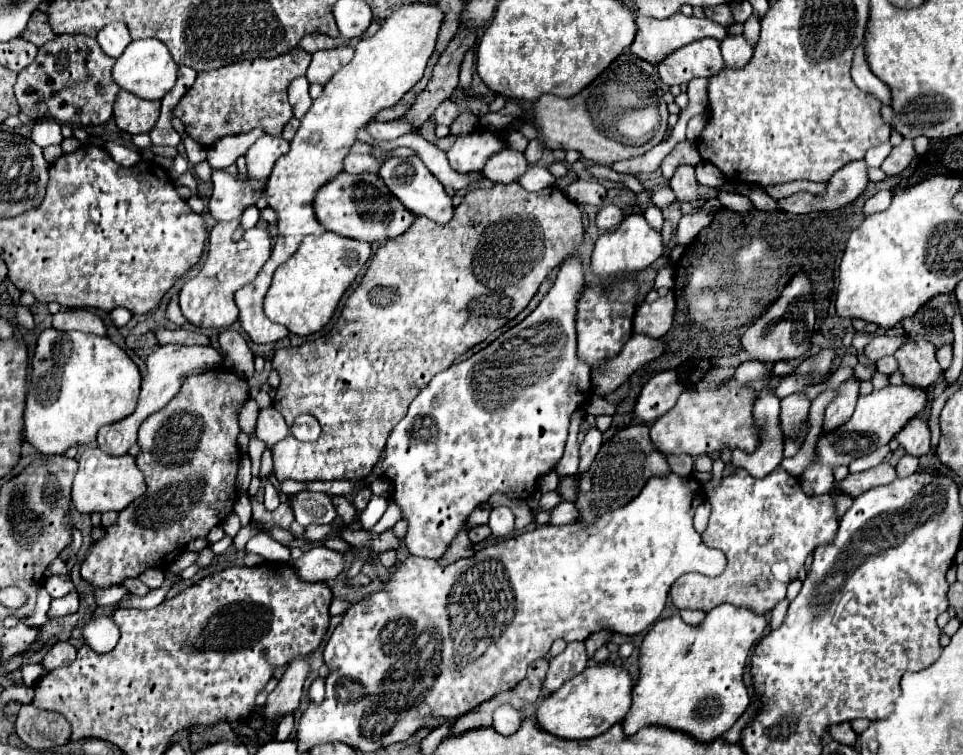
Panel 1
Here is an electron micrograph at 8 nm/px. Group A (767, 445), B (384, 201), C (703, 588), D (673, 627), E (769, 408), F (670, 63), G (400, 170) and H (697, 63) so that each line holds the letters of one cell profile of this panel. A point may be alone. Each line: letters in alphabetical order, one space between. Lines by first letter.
A E
B
C
D
F H
G

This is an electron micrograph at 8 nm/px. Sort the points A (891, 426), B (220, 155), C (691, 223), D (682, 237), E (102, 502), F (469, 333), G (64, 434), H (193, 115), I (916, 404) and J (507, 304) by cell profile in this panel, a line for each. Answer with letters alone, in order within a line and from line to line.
A I
B
C D
E
F J
G
H

